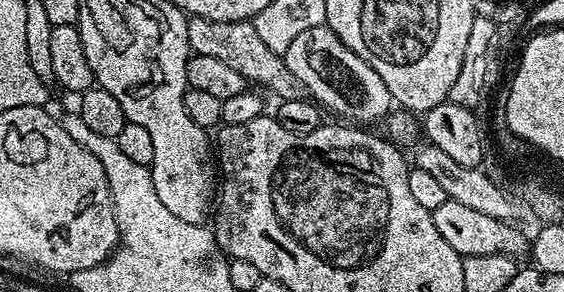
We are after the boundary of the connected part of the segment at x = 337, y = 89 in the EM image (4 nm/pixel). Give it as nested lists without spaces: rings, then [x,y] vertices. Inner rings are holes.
[[[326,25],[301,31],[301,35],[289,43],[289,51],[281,56],[289,71],[293,71],[293,75],[305,83],[308,94],[328,114],[336,113],[339,116],[336,118],[347,123],[367,123],[363,121],[382,122],[392,112],[389,87],[381,83],[381,75],[377,75],[377,71],[373,71],[365,59],[349,51],[349,47],[345,47],[345,43],[341,43],[341,39],[337,39],[335,32]]]

